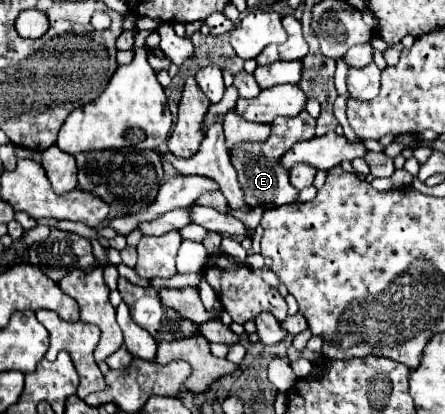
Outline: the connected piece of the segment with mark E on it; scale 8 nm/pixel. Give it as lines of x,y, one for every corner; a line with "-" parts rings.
299,113
299,117
277,117
273,121
273,131
267,141
263,143
239,143
229,151
231,163
237,171
239,185
245,193
245,203
253,207
279,207
279,205
291,205
299,197
299,189
295,189
289,183
289,171
281,165
281,157
299,141
315,137
315,125
317,121
307,113

